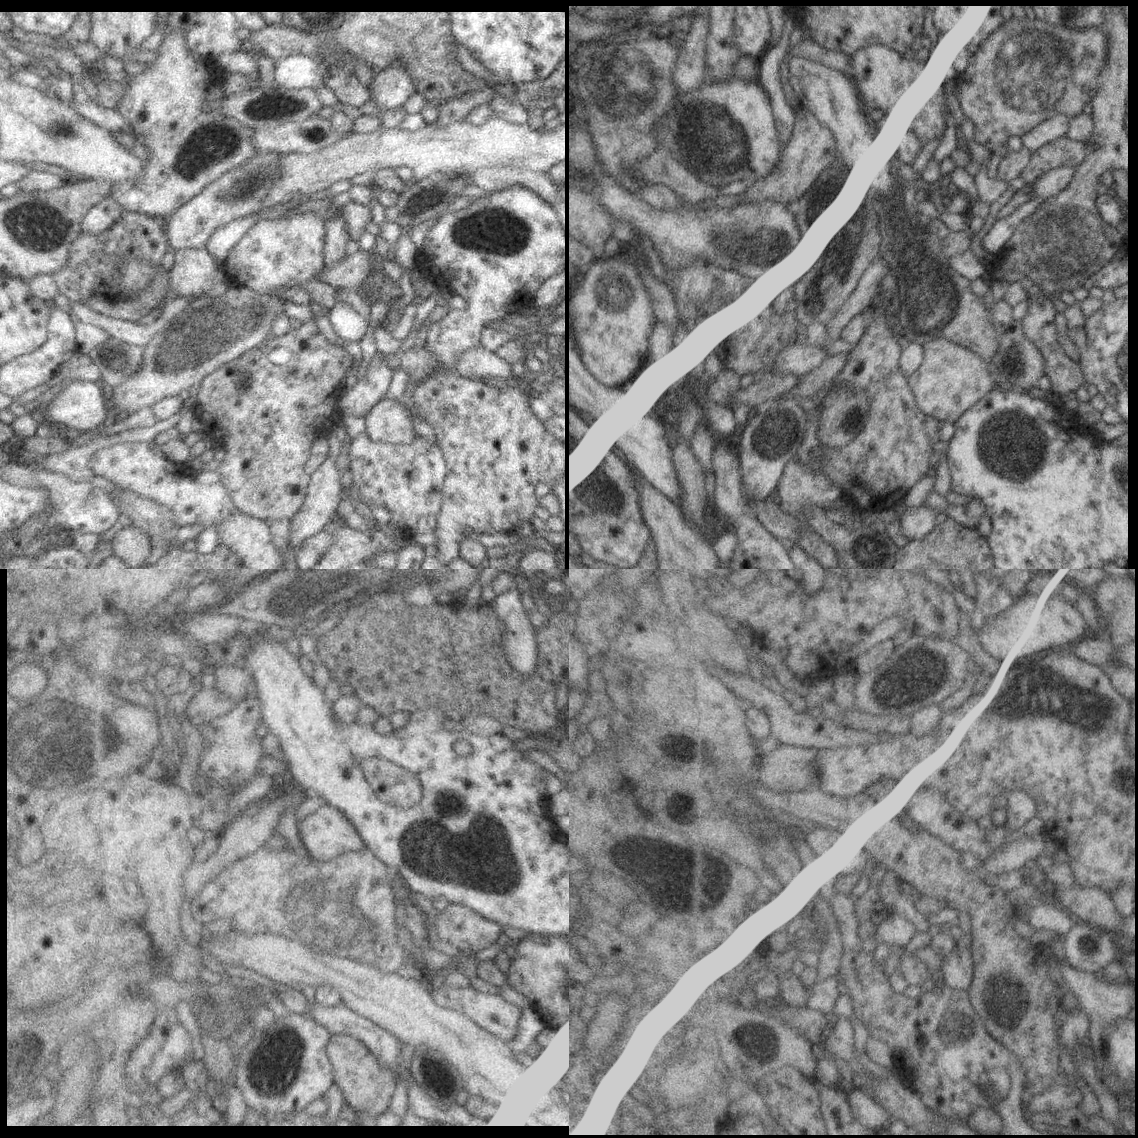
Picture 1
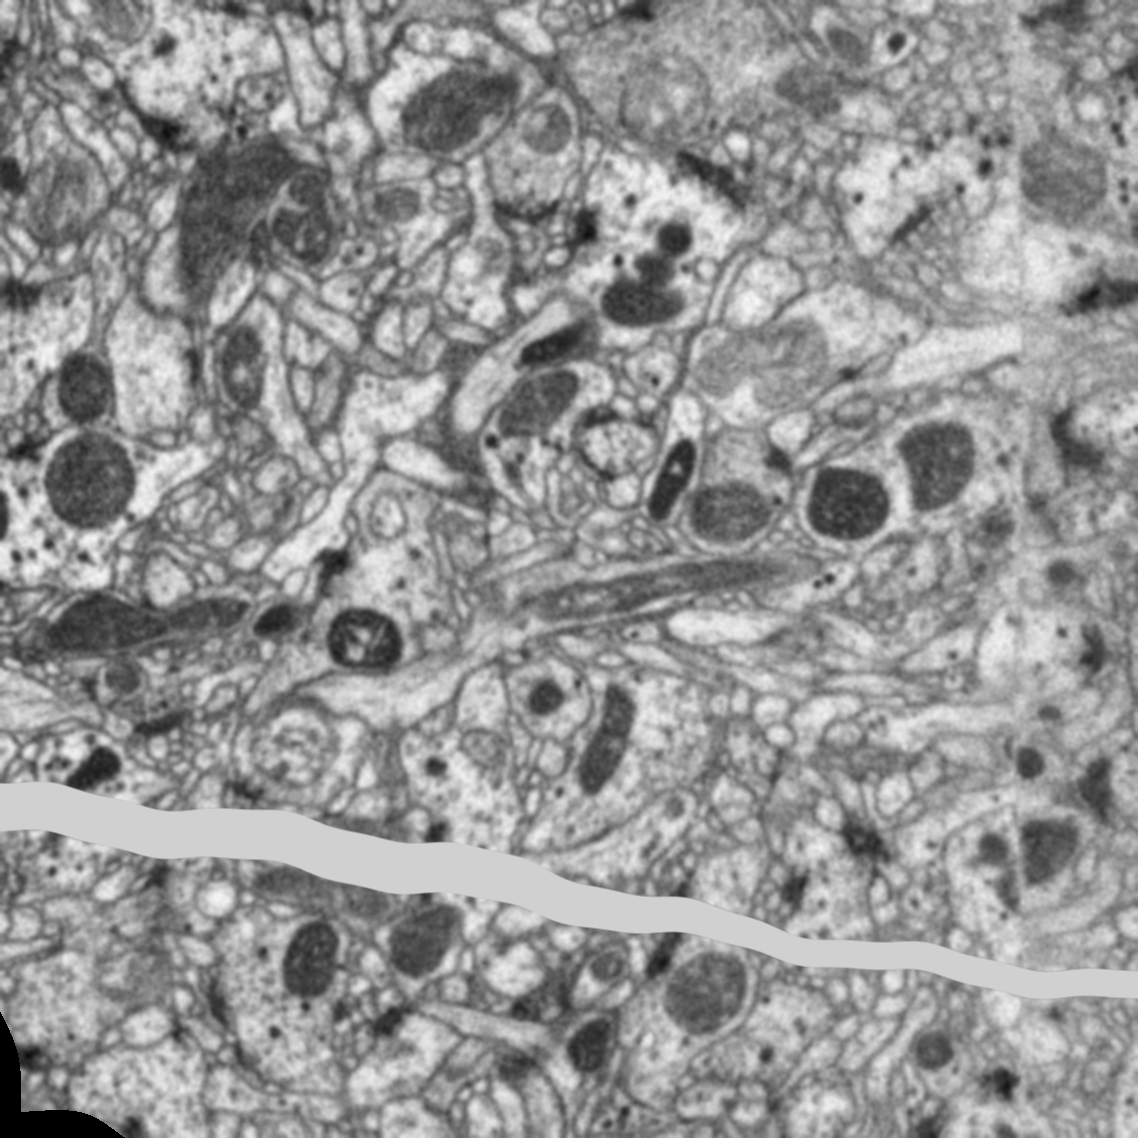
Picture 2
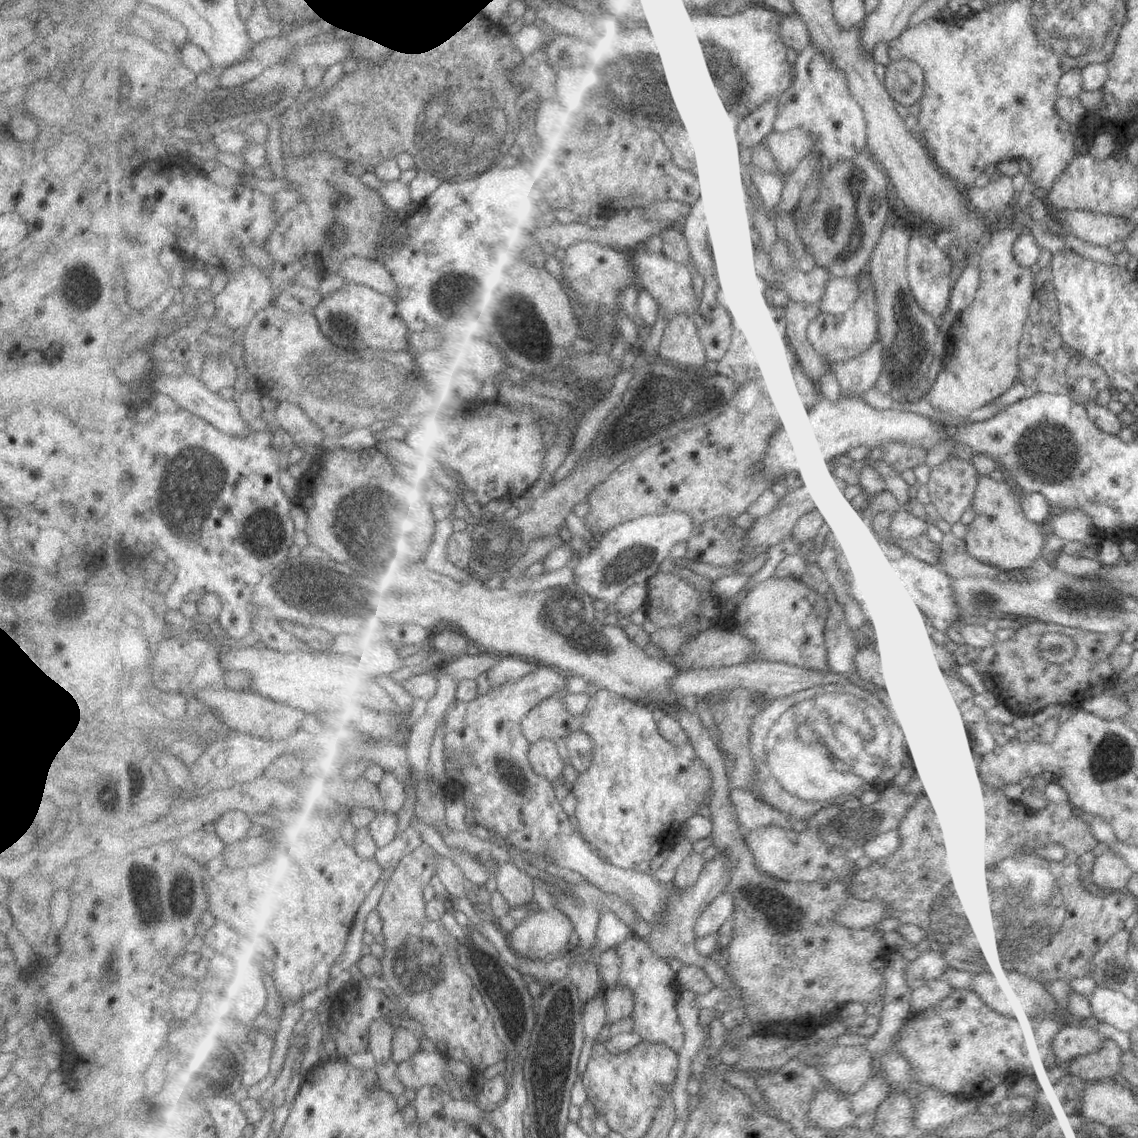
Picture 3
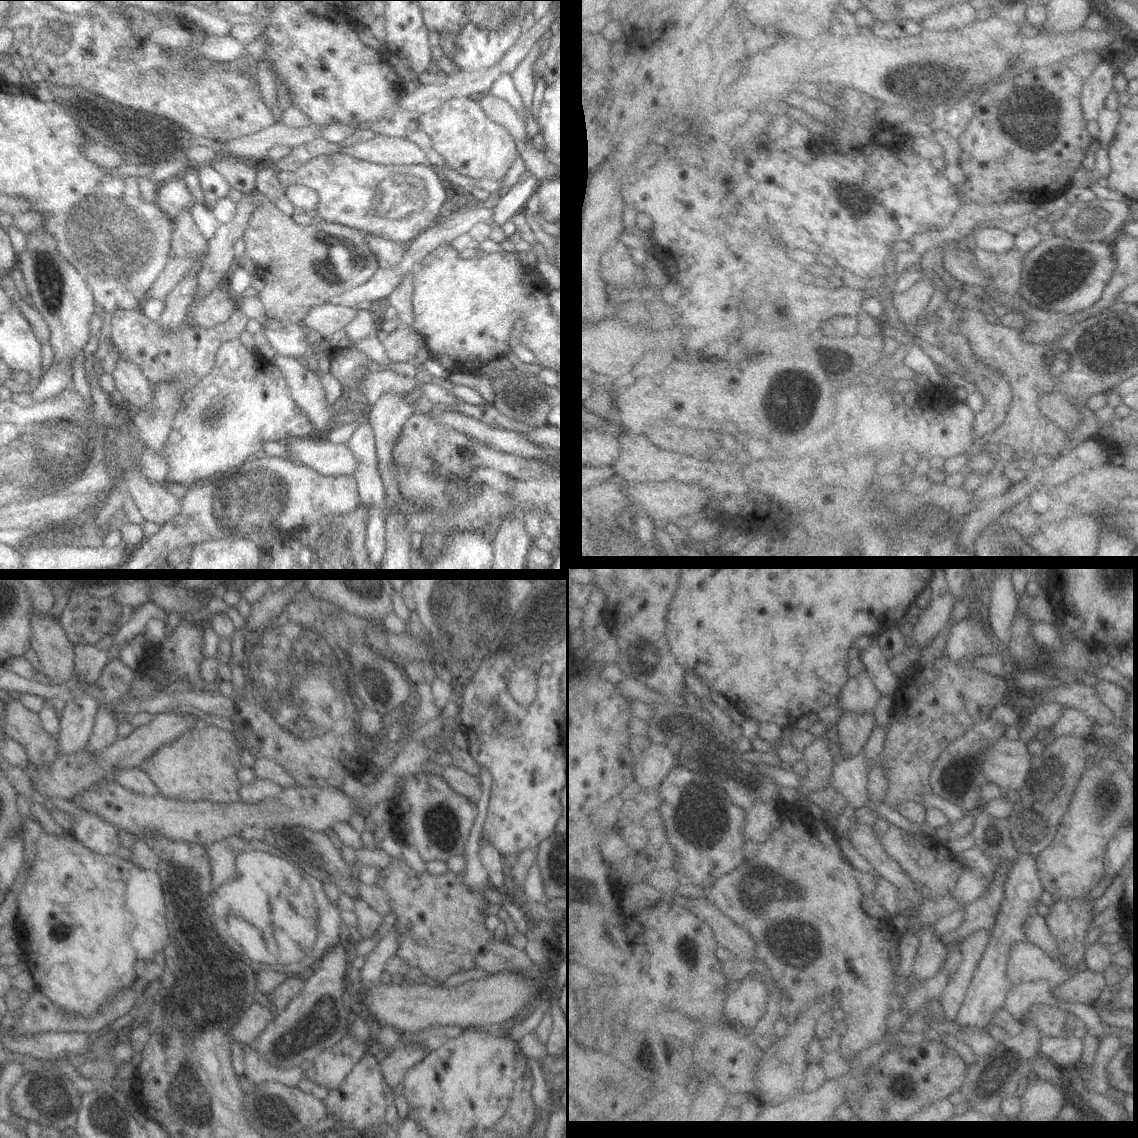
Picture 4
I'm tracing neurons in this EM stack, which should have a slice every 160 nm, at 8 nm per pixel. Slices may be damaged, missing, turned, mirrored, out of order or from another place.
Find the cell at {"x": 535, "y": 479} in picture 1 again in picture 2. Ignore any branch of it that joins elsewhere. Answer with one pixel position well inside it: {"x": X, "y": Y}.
{"x": 65, "y": 999}

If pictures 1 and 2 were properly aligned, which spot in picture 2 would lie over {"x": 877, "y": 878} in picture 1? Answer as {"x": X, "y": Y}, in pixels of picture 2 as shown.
{"x": 852, "y": 837}

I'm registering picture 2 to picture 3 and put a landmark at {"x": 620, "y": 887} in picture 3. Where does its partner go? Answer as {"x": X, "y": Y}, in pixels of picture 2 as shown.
{"x": 459, "y": 924}

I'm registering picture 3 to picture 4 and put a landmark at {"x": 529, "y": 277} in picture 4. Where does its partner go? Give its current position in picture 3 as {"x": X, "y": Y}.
{"x": 1033, "y": 114}

